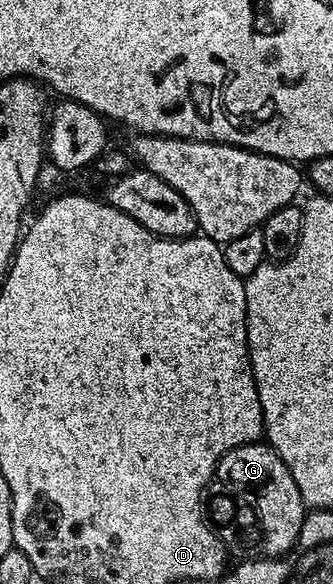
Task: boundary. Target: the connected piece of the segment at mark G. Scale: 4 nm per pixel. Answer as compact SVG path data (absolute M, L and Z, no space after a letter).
M265 442L239 446L218 462L215 476L238 497L249 496L253 512L257 515L257 524L261 527L266 557L286 556L297 545L307 515L307 505L299 494L299 486L295 486L295 478L291 478L291 470L287 470L283 458L279 458L274 448Z

